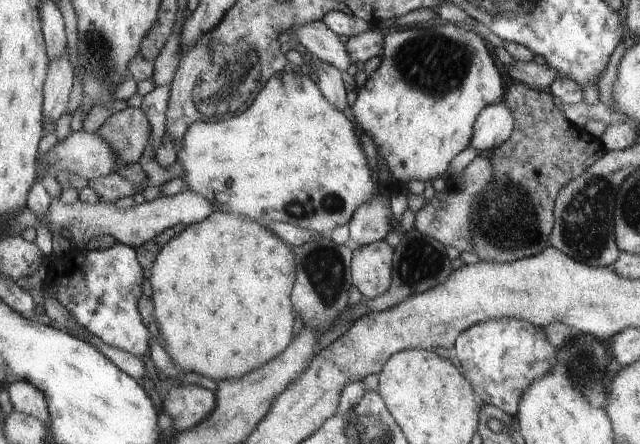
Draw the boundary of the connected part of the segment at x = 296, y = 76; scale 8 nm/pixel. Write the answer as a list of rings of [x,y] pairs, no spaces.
[[[303,69],[273,74],[269,78],[268,84],[261,90],[260,96],[238,116],[216,122],[198,121],[190,125],[184,136],[184,141],[181,142],[181,149],[177,152],[176,161],[183,167],[184,172],[181,178],[188,184],[189,190],[199,195],[203,194],[203,197],[218,210],[232,212],[232,214],[238,213],[242,217],[264,224],[269,222],[290,222],[294,226],[313,230],[326,236],[329,236],[337,226],[350,222],[356,210],[364,205],[369,198],[373,200],[378,191],[378,184],[372,180],[370,166],[362,151],[361,142],[356,138],[352,122],[348,120],[341,110],[330,104],[329,99],[325,97],[325,93],[320,94],[319,84],[316,84],[314,80],[310,80],[310,77],[306,75]]]

